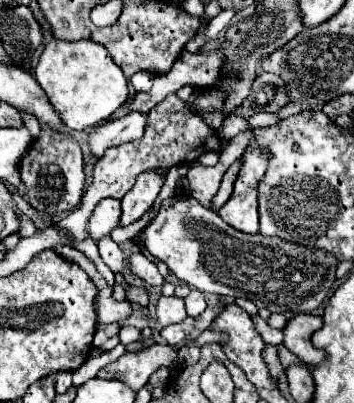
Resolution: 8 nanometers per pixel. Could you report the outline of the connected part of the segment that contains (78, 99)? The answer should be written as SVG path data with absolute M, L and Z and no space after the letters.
M49 41L35 67L35 79L47 93L63 123L73 129L89 129L107 121L129 97L129 85L119 65L95 41Z

